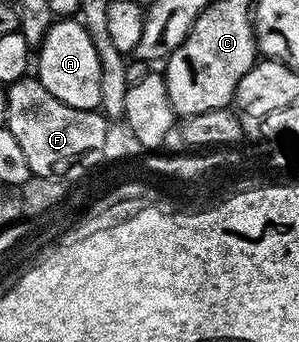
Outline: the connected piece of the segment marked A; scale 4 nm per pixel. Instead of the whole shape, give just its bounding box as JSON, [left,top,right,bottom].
[34,20,100,110]

